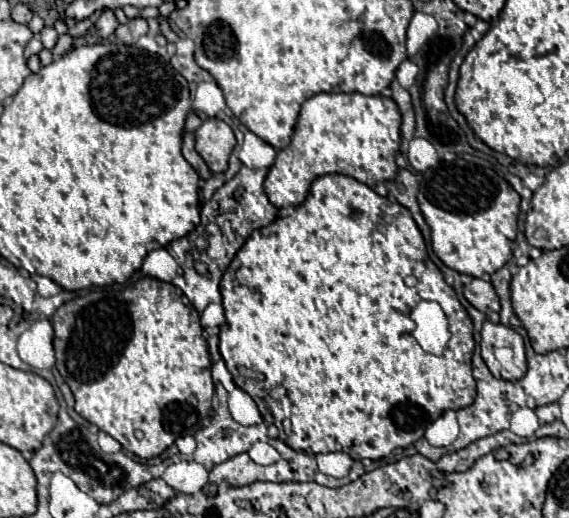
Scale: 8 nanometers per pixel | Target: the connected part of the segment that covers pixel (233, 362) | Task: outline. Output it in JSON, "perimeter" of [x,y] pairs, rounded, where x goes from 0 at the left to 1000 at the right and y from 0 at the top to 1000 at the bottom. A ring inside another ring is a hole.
{"perimeter":[[[575,336],[575,340],[561,340],[543,367],[543,378],[536,382],[536,390],[529,398],[518,402],[518,409],[511,417],[501,421],[487,421],[483,429],[476,429],[473,436],[448,444],[441,452],[441,459],[427,471],[427,479],[413,490],[409,506],[402,510],[402,517],[395,521],[392,537],[388,537],[388,568],[392,568],[392,595],[395,595],[395,614],[399,622],[388,629],[388,645],[385,645],[385,676],[388,687],[395,695],[395,703],[402,707],[402,718],[409,722],[409,737],[431,753],[448,780],[459,788],[462,784],[462,803],[466,803],[466,784],[476,795],[480,819],[490,830],[490,846],[511,861],[515,869],[547,869],[550,876],[561,873],[606,873],[613,876],[620,888],[663,888],[673,880],[684,880],[694,865],[712,865],[726,853],[733,853],[736,846],[743,846],[747,826],[764,815],[764,807],[772,807],[772,799],[786,795],[786,792],[807,792],[824,784],[835,764],[835,734],[828,722],[828,683],[831,683],[831,622],[821,606],[821,598],[810,591],[800,560],[779,541],[775,521],[757,506],[754,490],[750,490],[750,475],[747,463],[722,417],[722,409],[705,398],[694,386],[673,382],[663,371],[656,371],[649,359],[627,351],[617,340],[603,340],[603,336]],[[726,533],[729,548],[719,552],[712,541]],[[736,579],[772,579],[779,602],[786,602],[789,614],[789,637],[793,637],[793,656],[786,664],[786,676],[779,687],[761,687],[750,683],[733,656],[705,656],[712,645],[722,645],[729,625],[712,610],[715,598],[729,595],[736,587]],[[501,815],[511,819],[508,834],[501,834]]]}

